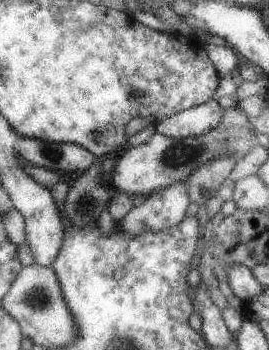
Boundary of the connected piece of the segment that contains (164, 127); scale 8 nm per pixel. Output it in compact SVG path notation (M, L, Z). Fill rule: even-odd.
M213 98L155 123L159 134L173 138L195 138L212 131L222 121L224 110Z

